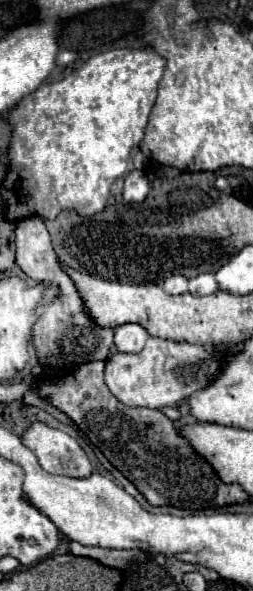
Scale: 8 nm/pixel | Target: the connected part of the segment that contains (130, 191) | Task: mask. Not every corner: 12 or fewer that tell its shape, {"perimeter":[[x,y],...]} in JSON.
{"perimeter":[[143,170],[125,176],[125,202],[143,202],[149,192]]}

